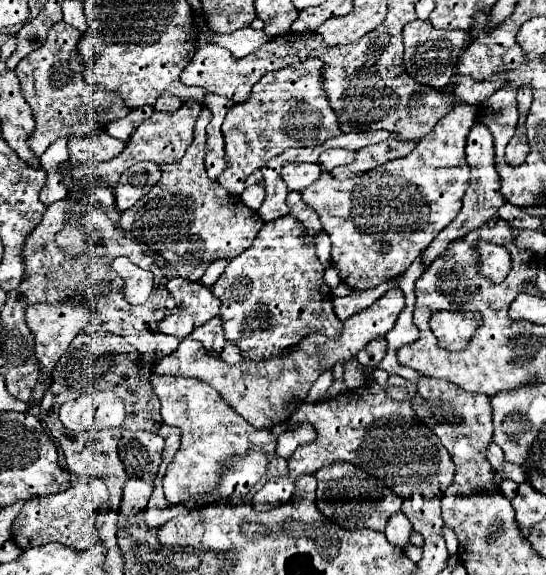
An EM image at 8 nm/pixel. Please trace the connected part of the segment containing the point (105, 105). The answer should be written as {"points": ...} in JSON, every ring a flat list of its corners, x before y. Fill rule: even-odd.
{"points":[[58,21,50,27,46,43,40,49,34,49,16,67,22,97,32,107,36,119,36,129,28,137,28,145,36,157,40,157,58,137,86,137,100,133,110,121,124,117,130,111,120,97,112,95,112,91,90,85,84,79,84,61,78,51,80,37,82,33,78,29]]}

